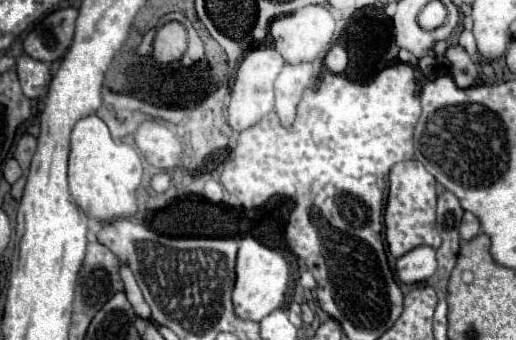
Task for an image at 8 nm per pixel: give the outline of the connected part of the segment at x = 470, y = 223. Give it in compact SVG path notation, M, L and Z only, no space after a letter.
M465 213L463 223L461 223L461 227L459 227L461 239L463 239L463 241L469 241L469 239L473 239L475 235L479 235L479 231L481 231L479 219L477 219L473 213Z

